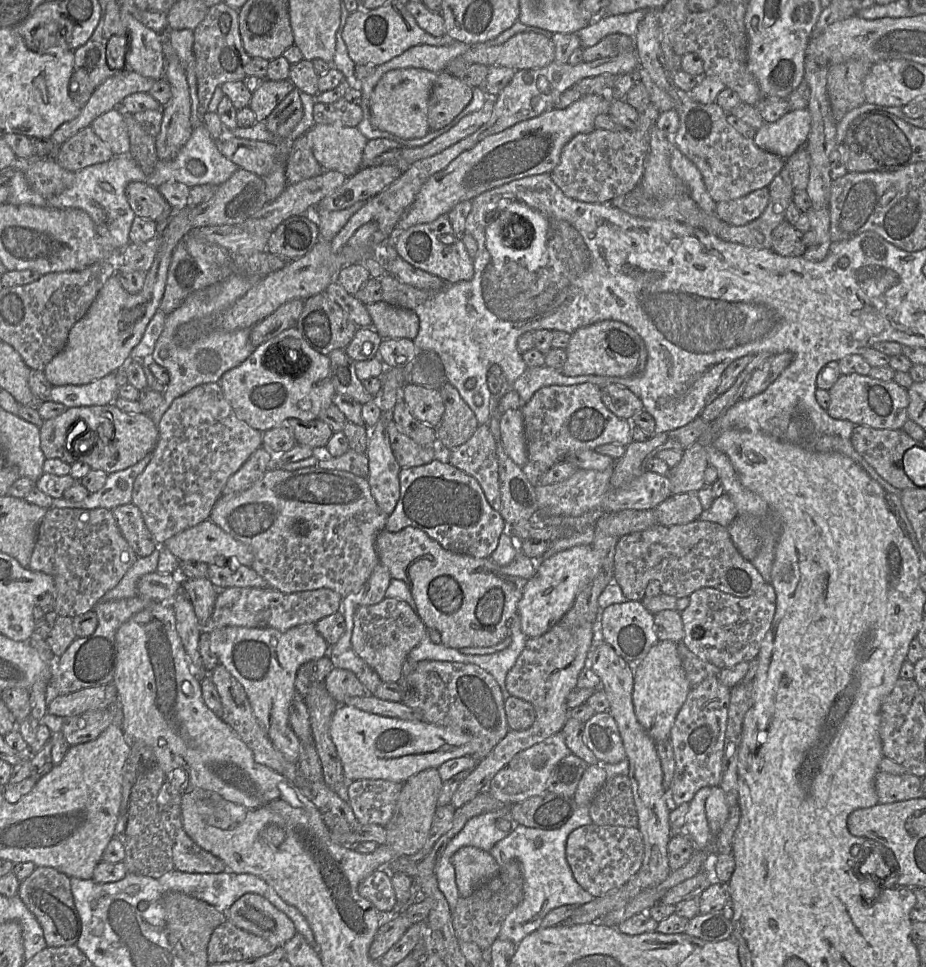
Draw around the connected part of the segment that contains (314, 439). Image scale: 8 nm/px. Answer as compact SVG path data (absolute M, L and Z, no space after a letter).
M289 418L285 425L291 429L298 444L311 448L326 447L334 433L331 427L319 418L309 421Z

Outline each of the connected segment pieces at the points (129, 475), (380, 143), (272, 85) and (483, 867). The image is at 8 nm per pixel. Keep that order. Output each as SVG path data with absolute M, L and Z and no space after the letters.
M153 451L125 470L108 474L104 486L97 492L89 494L82 501L70 502L63 498L53 499L52 507L69 509L105 508L113 510L117 506L131 504L134 482L149 464L152 453Z
M386 138L368 140L363 153L362 166L392 164L404 171L408 165L402 159L404 147Z
M289 78L282 81L263 80L252 93L249 106L255 114L256 122L265 121L294 88Z
M473 846L460 848L452 857L459 895L470 896L478 887L496 877L500 865L490 852Z

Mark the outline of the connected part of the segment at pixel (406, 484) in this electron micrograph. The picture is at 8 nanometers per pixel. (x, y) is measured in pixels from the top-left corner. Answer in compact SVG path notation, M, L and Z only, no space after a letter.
M439 445L439 458L422 466L400 469L400 496L386 520L385 529L398 532L412 526L425 532L448 551L489 558L508 524L500 512L489 504L478 481L447 462L449 451Z

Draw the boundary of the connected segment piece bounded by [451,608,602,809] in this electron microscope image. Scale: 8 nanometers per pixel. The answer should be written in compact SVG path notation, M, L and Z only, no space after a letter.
M600 608L600 615L595 623L586 622L575 629L556 624L543 635L527 639L516 663L506 675L506 689L509 695L533 705L536 713L535 720L528 729L509 730L490 753L468 773L451 799L451 804L456 809L468 803L482 791L486 791L497 772L517 753L562 730L568 719L567 696L577 687L579 674L588 666L588 655L594 636L595 641L602 641L601 611Z

